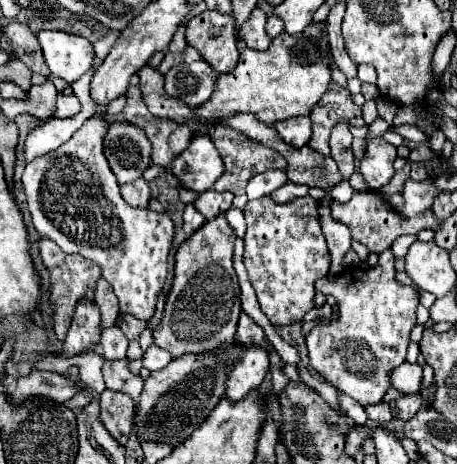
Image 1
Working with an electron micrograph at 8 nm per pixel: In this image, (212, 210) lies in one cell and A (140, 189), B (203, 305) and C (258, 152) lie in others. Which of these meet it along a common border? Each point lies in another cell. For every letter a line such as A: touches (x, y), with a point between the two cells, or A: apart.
A: apart
B: touches (215, 217)
C: touches (223, 191)

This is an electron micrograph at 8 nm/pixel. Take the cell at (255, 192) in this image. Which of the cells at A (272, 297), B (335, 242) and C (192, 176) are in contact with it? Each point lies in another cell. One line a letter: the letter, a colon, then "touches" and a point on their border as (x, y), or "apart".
A: touches (259, 197)
B: apart
C: apart

